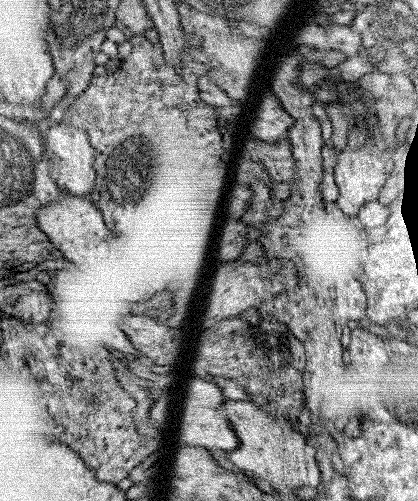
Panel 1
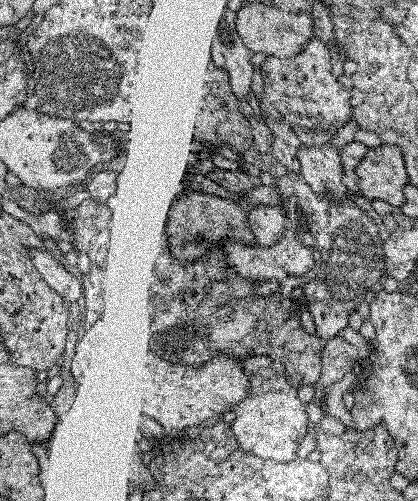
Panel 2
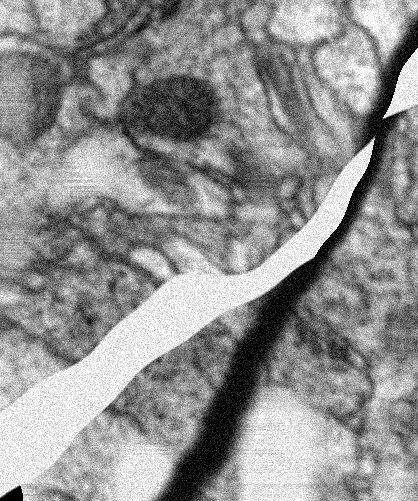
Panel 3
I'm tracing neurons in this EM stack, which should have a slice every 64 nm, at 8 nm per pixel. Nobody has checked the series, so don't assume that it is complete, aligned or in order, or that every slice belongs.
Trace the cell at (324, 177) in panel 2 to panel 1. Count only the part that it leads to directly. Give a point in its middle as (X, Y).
(279, 160)

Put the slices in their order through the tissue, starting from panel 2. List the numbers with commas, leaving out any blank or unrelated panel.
2, 3, 1

